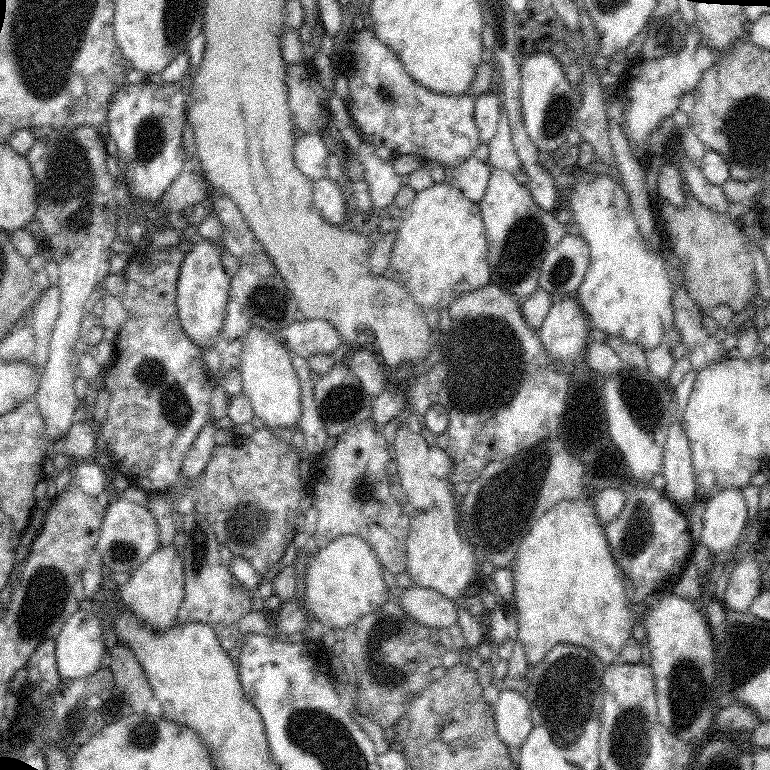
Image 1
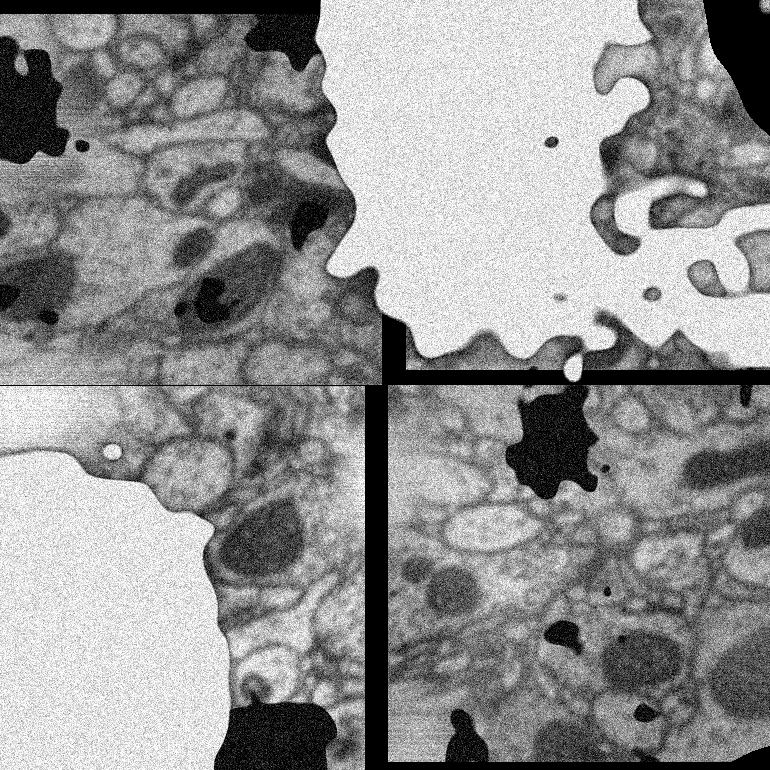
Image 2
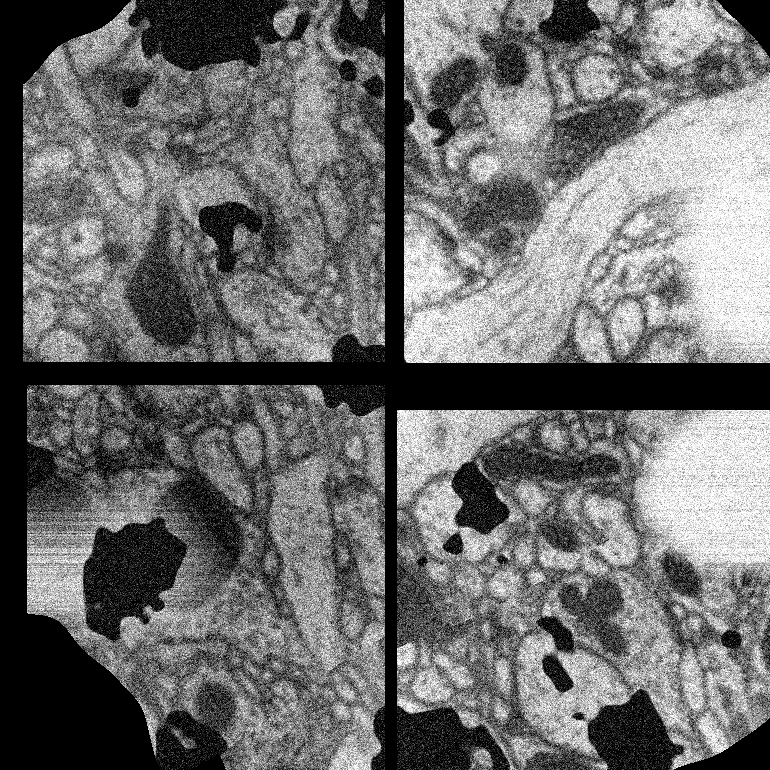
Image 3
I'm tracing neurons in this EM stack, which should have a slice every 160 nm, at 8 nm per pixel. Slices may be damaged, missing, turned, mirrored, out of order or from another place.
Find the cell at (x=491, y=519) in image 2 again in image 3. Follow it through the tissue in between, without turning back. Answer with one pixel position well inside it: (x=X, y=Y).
(x=213, y=456)

